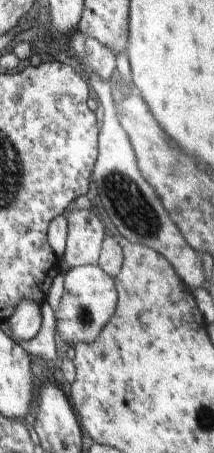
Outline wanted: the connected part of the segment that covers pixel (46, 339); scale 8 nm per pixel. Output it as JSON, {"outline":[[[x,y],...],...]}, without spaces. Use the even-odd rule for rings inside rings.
{"outline":[[[47,302],[41,304],[41,328],[35,334],[35,338],[31,340],[21,340],[17,342],[17,346],[21,346],[23,350],[27,350],[27,354],[31,354],[31,358],[39,358],[45,362],[47,370],[53,368],[55,362],[55,314],[51,310],[51,306]]]}

